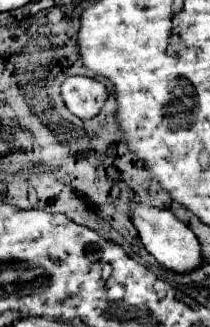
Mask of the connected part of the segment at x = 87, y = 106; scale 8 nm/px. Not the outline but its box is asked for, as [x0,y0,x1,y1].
[61,75,109,119]

